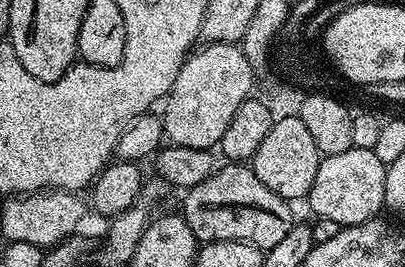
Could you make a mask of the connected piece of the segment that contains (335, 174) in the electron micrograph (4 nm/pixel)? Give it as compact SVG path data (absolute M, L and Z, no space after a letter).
M354 145L347 152L339 152L339 156L324 156L318 164L307 204L317 218L335 220L335 224L342 227L369 222L378 217L385 206L386 167L387 163L379 160L373 150Z

